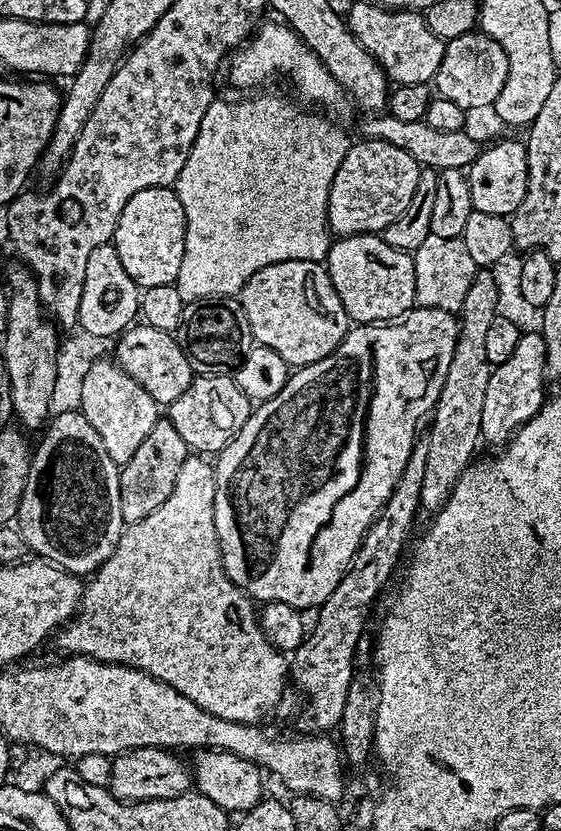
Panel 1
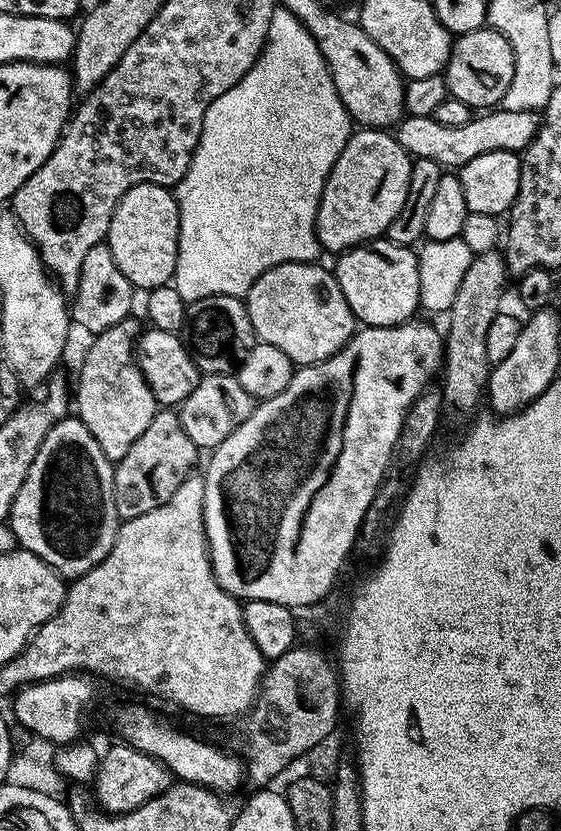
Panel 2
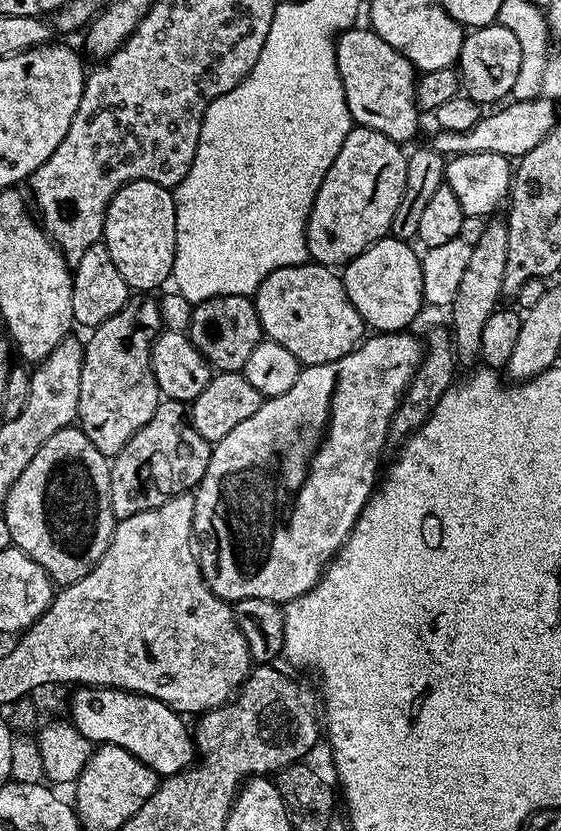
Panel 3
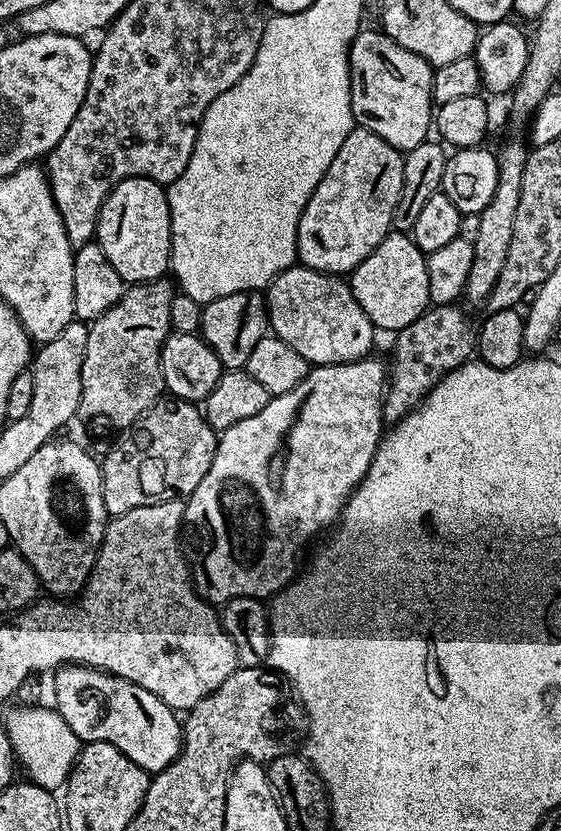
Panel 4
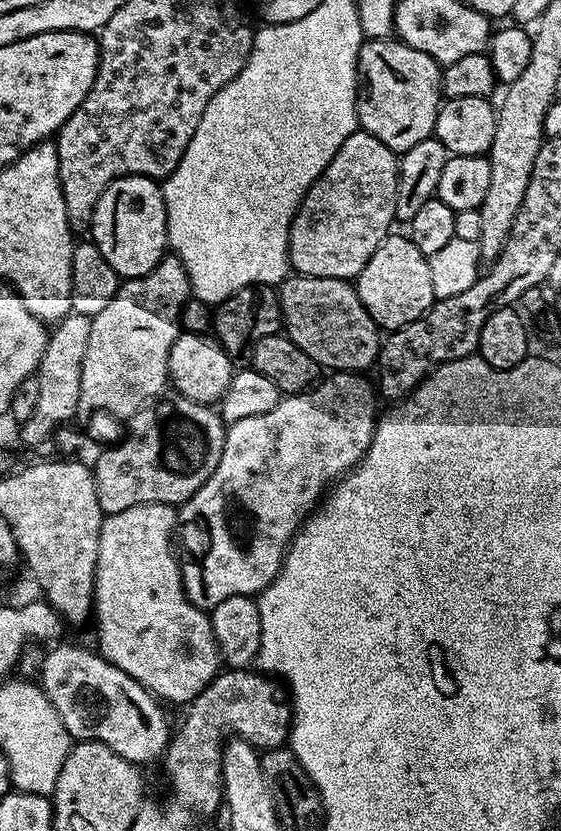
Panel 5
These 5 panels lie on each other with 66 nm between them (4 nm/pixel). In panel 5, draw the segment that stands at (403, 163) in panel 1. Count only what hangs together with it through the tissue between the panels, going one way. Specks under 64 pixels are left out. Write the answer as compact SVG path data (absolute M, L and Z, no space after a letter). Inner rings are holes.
M351 132L326 166L324 173L310 186L304 201L292 220L288 239L288 259L291 267L302 276L338 278L351 281L370 262L374 250L389 235L392 220L396 215L396 193L400 186L400 165L397 153L390 151L378 138L369 132Z

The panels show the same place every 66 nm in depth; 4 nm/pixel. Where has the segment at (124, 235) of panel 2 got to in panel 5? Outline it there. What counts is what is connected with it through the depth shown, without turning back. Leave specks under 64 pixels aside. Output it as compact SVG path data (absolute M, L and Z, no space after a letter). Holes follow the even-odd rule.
M123 176L110 182L110 186L106 186L106 190L102 190L96 203L90 225L91 232L91 243L96 244L98 250L102 250L106 262L110 262L110 266L114 266L114 270L122 278L150 274L150 270L154 270L154 266L158 266L158 262L164 259L168 248L163 187L150 176Z

